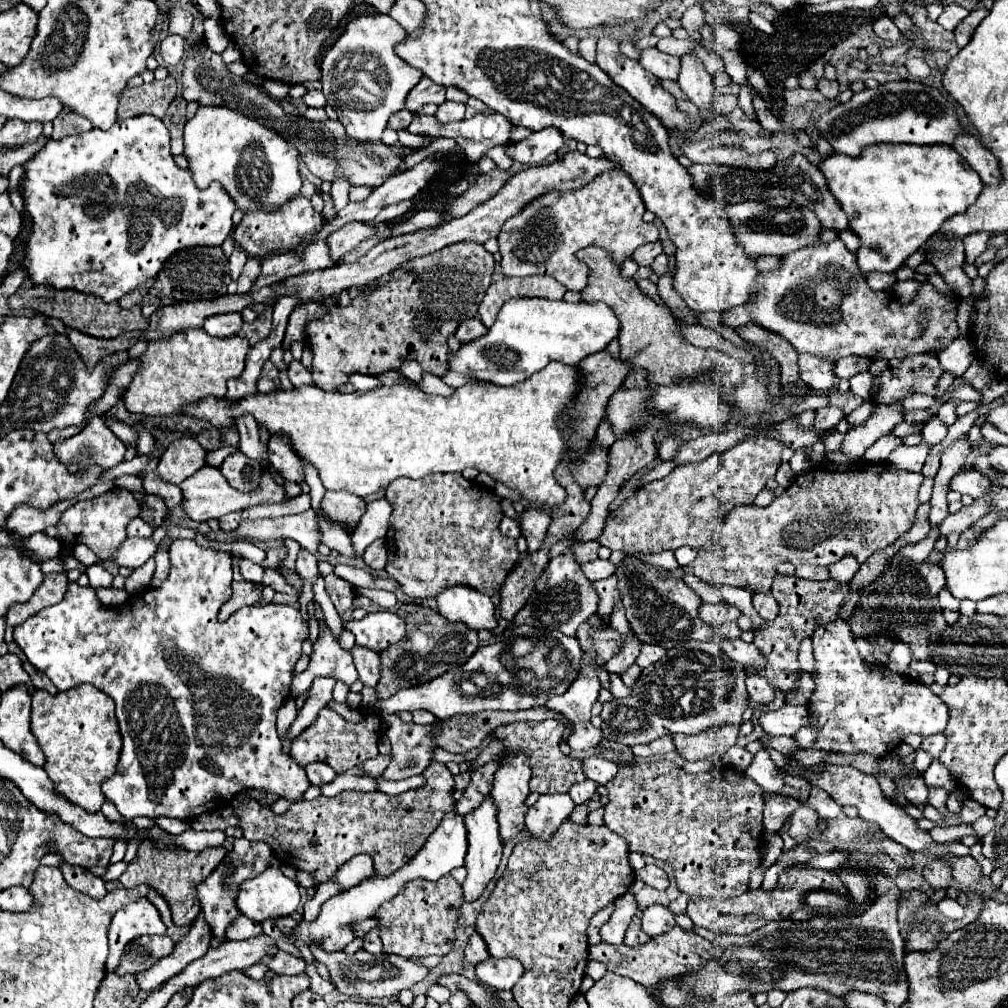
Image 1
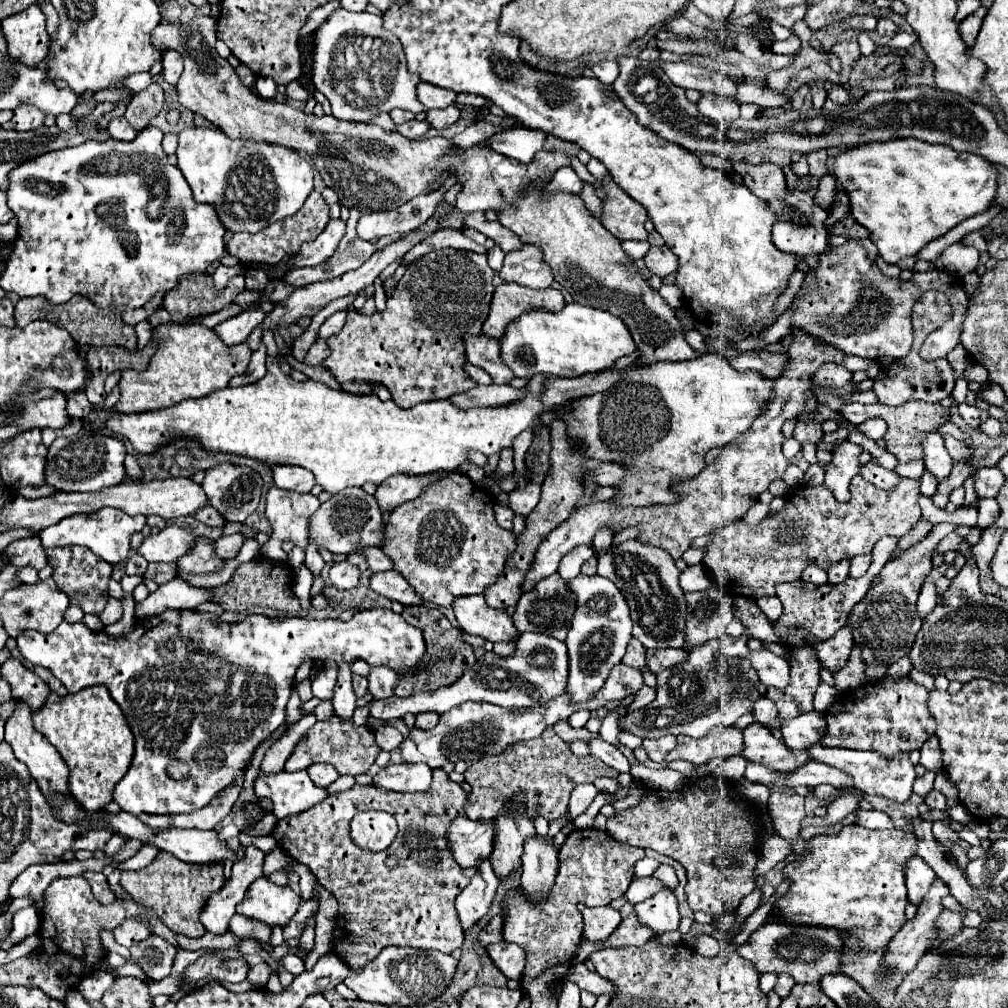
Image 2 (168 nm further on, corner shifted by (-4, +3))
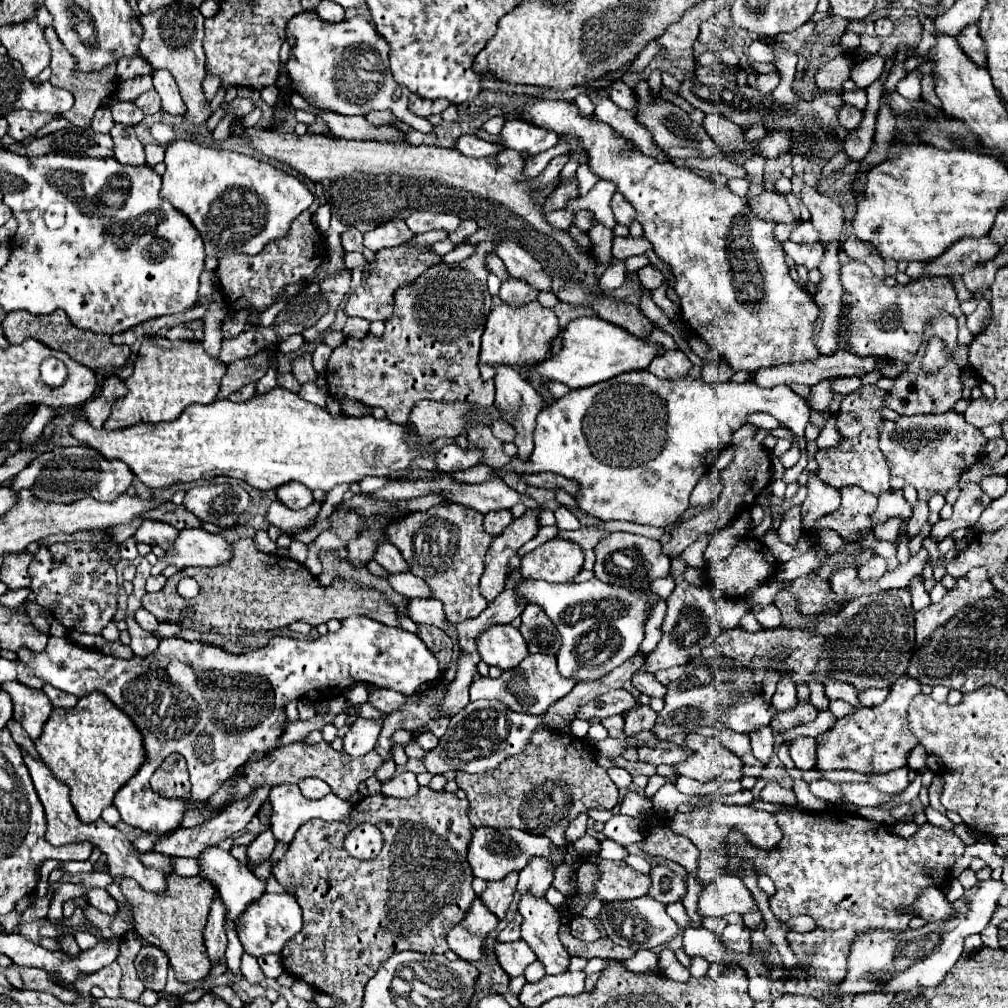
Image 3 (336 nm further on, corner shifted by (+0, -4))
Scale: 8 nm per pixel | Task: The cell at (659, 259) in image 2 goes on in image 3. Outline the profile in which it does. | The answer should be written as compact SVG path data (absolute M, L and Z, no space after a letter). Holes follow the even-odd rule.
M648 264L648 266L638 270L638 282L648 290L656 290L658 286L664 284L664 276L662 276L662 272L658 268Z

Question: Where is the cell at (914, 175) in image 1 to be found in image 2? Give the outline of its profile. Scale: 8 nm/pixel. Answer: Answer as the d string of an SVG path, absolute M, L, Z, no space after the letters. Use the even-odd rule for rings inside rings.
M912 137L854 147L834 159L834 175L850 197L852 217L870 231L870 241L878 247L878 253L886 263L916 255L924 245L942 237L960 221L988 211L994 205L998 187L996 169L984 157L958 153L948 145L932 145Z

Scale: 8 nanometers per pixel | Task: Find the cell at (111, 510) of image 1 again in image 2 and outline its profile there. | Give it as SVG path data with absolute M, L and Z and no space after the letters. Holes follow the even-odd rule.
M100 509L98 513L92 515L78 515L78 517L68 517L62 519L58 525L50 525L48 529L44 529L40 533L40 541L42 547L66 547L66 545L82 545L92 549L100 559L118 565L122 561L126 561L128 551L130 551L130 539L134 533L142 531L142 527L146 525L146 517L142 515L126 515L118 509Z

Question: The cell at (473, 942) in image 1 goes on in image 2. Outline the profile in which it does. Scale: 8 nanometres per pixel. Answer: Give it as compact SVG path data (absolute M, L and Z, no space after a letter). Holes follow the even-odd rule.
M504 913L492 917L490 923L480 931L480 941L482 941L484 947L490 945L490 943L502 941L502 925L504 925Z

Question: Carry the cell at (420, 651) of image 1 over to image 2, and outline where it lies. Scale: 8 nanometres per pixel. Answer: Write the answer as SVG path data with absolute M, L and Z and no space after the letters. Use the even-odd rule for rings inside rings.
M404 607L402 617L410 623L410 625L418 625L420 629L424 629L424 639L426 639L426 655L424 655L424 669L418 675L402 675L398 687L394 689L394 695L398 697L410 697L416 691L434 691L446 685L452 685L454 681L458 681L458 677L462 677L462 673L466 669L470 669L476 659L474 659L474 649L468 647L462 641L462 631L452 627L450 621L440 613L440 609L436 607ZM428 663L430 663L430 671L428 671Z

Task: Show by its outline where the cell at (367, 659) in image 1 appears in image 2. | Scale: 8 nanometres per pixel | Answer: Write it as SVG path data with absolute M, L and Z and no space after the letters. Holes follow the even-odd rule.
M372 667L368 675L368 691L374 699L386 699L394 695L394 687L400 677L388 667Z

